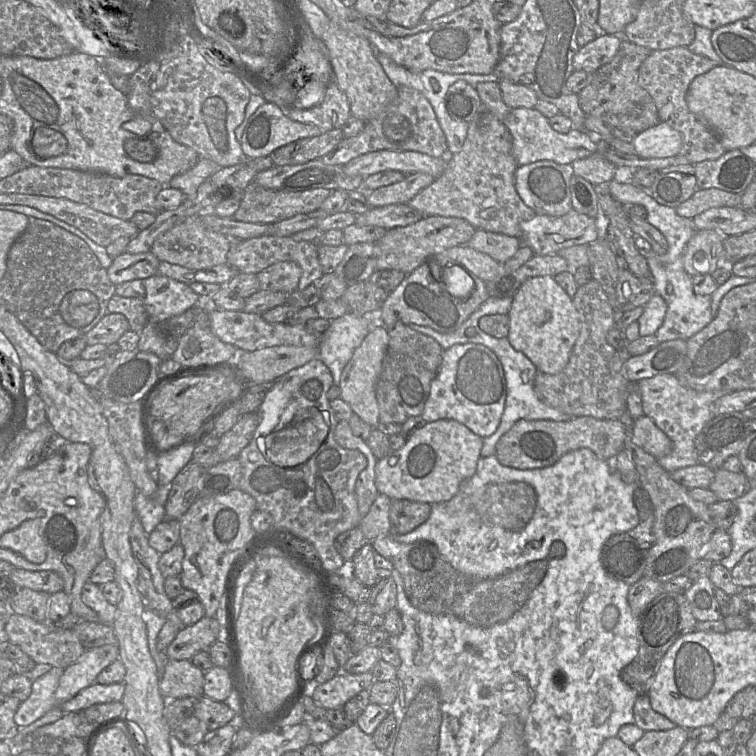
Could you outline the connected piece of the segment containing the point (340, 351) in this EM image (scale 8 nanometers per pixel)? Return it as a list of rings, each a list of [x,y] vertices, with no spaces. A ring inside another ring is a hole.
[[[348,312],[331,320],[329,328],[320,336],[319,358],[330,369],[334,384],[340,385],[343,369],[374,323],[380,323],[378,314]]]

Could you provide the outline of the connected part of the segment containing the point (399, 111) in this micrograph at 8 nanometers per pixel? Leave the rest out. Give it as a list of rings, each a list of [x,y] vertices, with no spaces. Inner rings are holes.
[[[400,86],[396,100],[376,117],[365,122],[363,131],[357,136],[344,138],[337,147],[324,155],[325,164],[344,166],[351,160],[379,150],[395,152],[414,151],[431,157],[448,157],[448,145],[435,112],[429,101],[417,90]]]

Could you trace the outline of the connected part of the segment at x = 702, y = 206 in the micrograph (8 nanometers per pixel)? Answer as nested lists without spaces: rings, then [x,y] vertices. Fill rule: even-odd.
[[[710,188],[697,190],[687,201],[675,208],[675,211],[682,217],[694,219],[711,208],[740,206],[741,194]]]

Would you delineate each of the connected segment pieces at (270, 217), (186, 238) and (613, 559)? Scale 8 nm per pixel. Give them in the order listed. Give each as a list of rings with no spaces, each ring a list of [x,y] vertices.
[[[252,181],[245,189],[233,218],[241,222],[273,225],[318,210],[330,193],[331,190],[325,188],[296,192],[274,190]]]
[[[193,215],[157,237],[150,252],[160,262],[166,261],[192,270],[202,270],[227,264],[231,242],[228,236],[207,229],[202,223],[202,217]]]
[[[640,485],[634,486],[633,500],[638,511],[639,524],[634,529],[623,531],[608,539],[608,545],[601,554],[601,564],[606,574],[629,586],[644,577],[648,554],[655,543],[654,506],[648,492]]]

